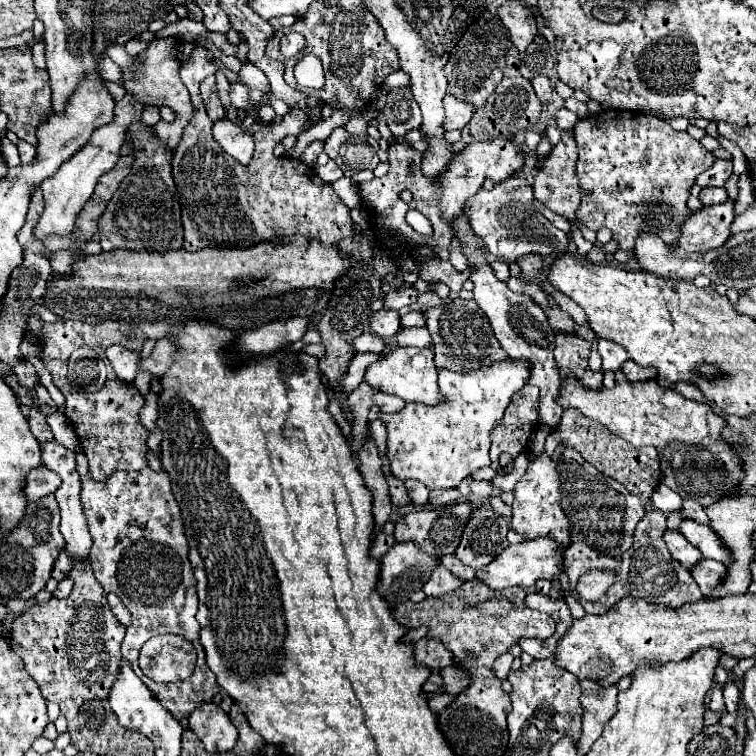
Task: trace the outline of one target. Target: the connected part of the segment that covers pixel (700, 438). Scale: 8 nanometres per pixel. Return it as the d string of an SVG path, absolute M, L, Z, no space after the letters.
M621 370L615 372L615 386L611 390L585 390L579 382L573 378L567 382L567 386L561 388L561 398L559 398L563 408L579 408L585 416L601 422L605 428L609 428L613 434L619 438L631 442L633 446L655 446L661 458L661 480L675 490L681 498L685 500L697 500L701 506L711 506L713 502L719 502L723 498L735 496L735 492L741 486L741 480L745 478L743 472L743 462L741 462L741 452L737 446L729 446L721 438L721 430L725 430L725 418L717 416L707 404L687 400L675 390L665 390L661 388L655 380L645 380L645 382L629 382Z

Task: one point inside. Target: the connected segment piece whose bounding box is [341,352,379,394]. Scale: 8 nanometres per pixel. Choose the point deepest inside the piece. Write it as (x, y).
(354, 374)

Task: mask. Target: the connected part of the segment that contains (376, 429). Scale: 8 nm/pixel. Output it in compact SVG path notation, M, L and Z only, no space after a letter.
M373 420L371 438L373 438L373 442L377 442L377 446L379 446L379 454L381 454L381 460L385 462L385 460L387 460L387 456L385 456L385 440L387 440L387 430L385 430L383 422Z

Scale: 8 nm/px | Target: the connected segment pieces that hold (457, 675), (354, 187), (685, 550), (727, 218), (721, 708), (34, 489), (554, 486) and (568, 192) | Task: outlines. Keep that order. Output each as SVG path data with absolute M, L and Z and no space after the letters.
M447 666L445 670L441 670L441 676L443 676L443 686L447 694L459 694L469 686L469 676L459 666Z
M343 176L343 178L335 180L331 186L333 186L333 190L337 192L337 196L341 196L343 202L345 202L349 208L357 208L357 206L361 206L359 184L353 182L349 176Z
M673 530L673 532L665 532L663 534L663 540L671 552L671 556L681 564L685 566L687 570L691 570L699 560L701 560L701 552L697 548L693 548L683 534L679 534L679 530Z
M731 198L721 202L721 206L703 206L701 210L693 210L681 224L681 238L673 248L681 248L685 252L707 252L717 248L729 238L733 218Z
M719 686L713 688L713 696L711 696L711 702L709 702L709 710L715 712L715 714L723 714L725 712L725 702L723 702L721 688Z
M39 466L29 472L23 492L25 492L27 500L37 500L37 498L43 498L45 494L55 492L59 488L59 484L61 484L61 478L55 472L51 472L45 466Z
M539 454L535 462L527 468L525 476L515 486L515 500L513 500L513 516L511 528L523 536L523 540L533 538L553 538L561 550L569 546L569 522L561 510L561 494L559 494L559 476L555 462L547 454Z
M572 131L561 132L561 142L553 148L553 152L547 156L547 160L543 162L543 168L537 172L535 180L533 180L533 196L535 200L543 202L549 210L553 210L555 214L573 220L577 206L579 206L579 198L581 198L581 190L577 186L576 174L577 161L577 145Z

